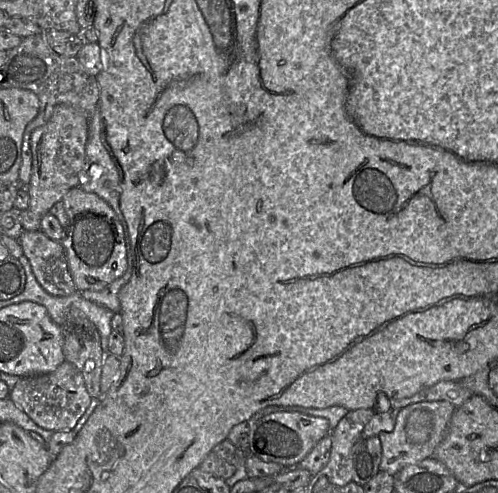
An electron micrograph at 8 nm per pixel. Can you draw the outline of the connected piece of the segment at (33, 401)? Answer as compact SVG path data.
M66 360L53 372L20 378L9 398L35 424L52 432L73 430L92 400L82 372Z

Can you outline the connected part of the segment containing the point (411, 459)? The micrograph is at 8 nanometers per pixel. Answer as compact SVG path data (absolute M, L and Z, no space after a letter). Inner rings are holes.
M423 401L401 409L397 415L394 430L378 434L382 445L380 470L396 475L405 466L432 457L445 437L455 409L456 407L447 401Z

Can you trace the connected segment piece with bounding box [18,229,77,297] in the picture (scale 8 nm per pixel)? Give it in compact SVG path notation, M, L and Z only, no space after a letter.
M40 229L23 231L18 241L38 283L47 293L66 297L77 291L60 241L50 239Z

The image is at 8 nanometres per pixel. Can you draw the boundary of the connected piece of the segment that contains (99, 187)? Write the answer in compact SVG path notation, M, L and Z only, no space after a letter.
M97 107L89 122L86 166L80 173L79 187L86 192L98 195L111 206L121 223L123 235L126 238L128 227L120 210L120 177L113 160L100 140L100 120Z

